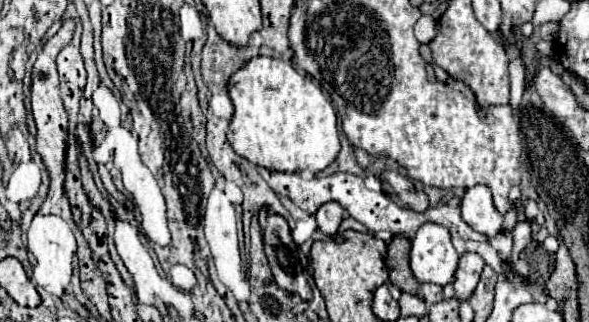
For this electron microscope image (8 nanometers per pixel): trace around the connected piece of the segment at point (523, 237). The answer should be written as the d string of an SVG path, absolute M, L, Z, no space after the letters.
M519 221L517 225L515 225L515 229L513 229L513 253L511 253L511 257L513 259L517 259L517 255L519 255L519 251L527 245L527 243L531 243L531 231L529 231L529 223L527 221Z

